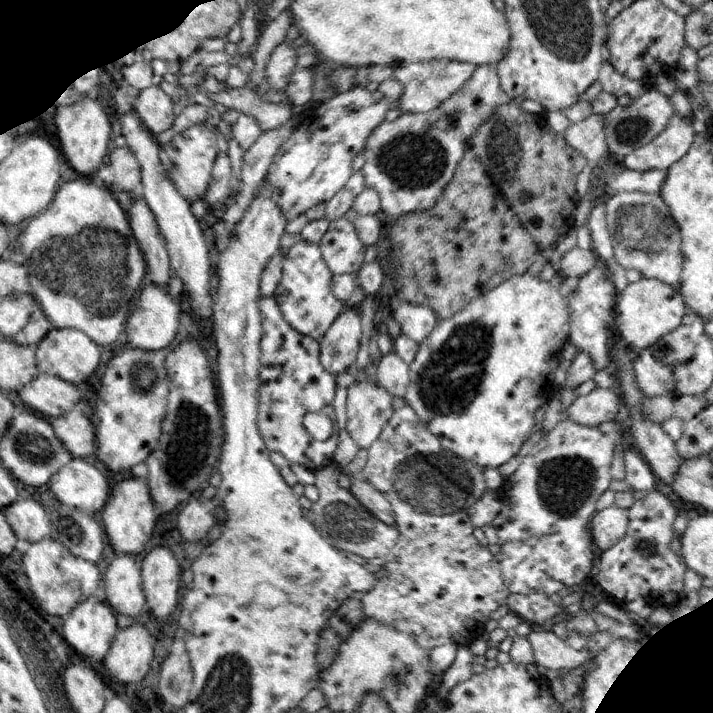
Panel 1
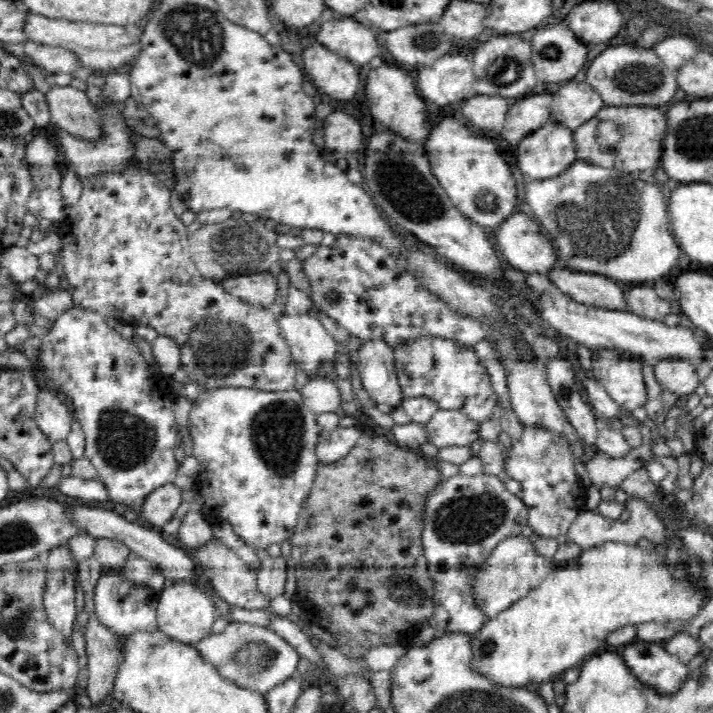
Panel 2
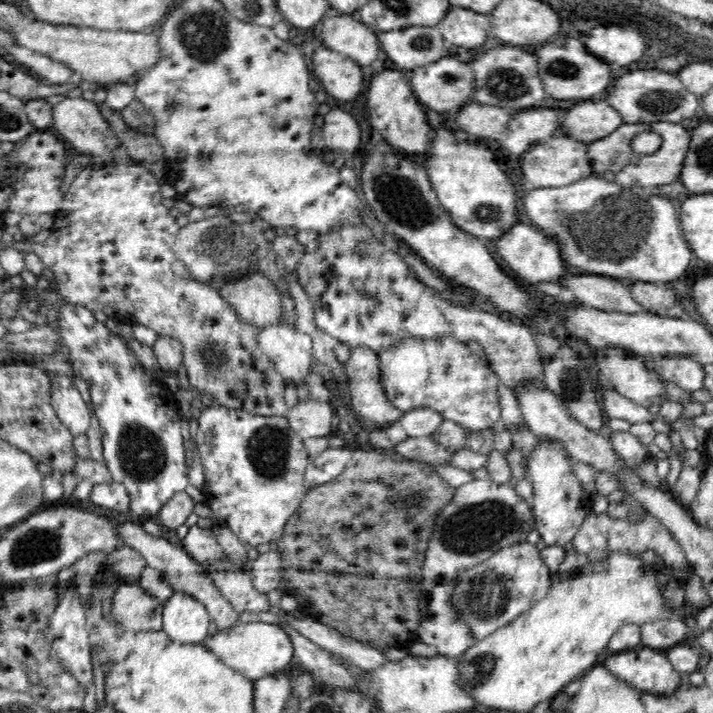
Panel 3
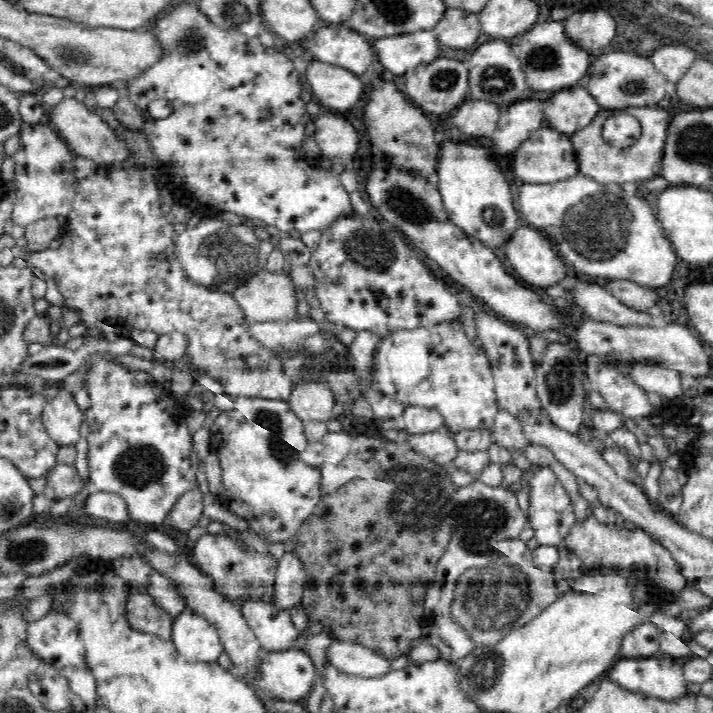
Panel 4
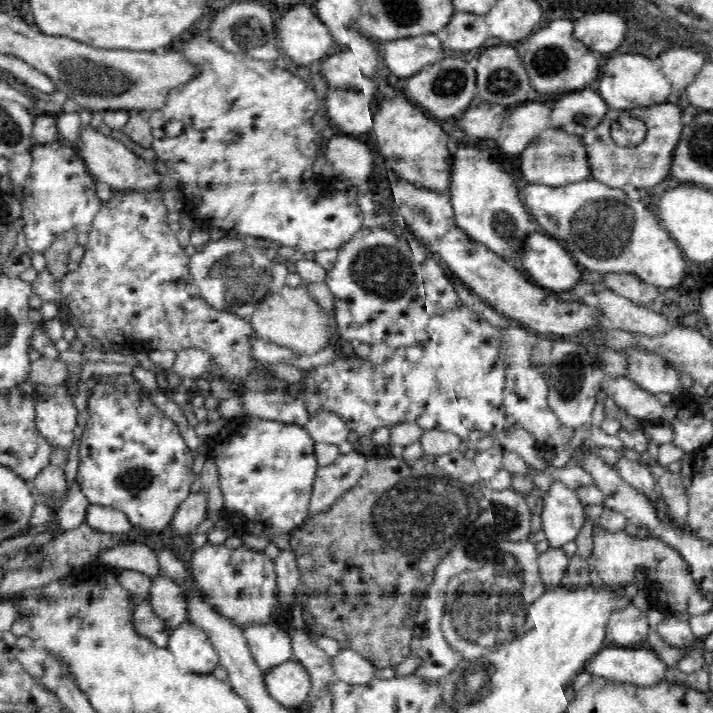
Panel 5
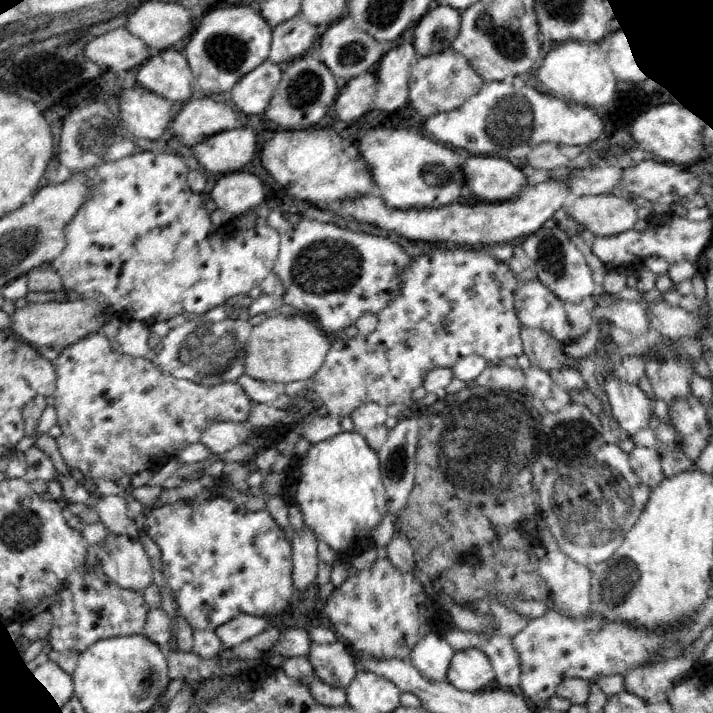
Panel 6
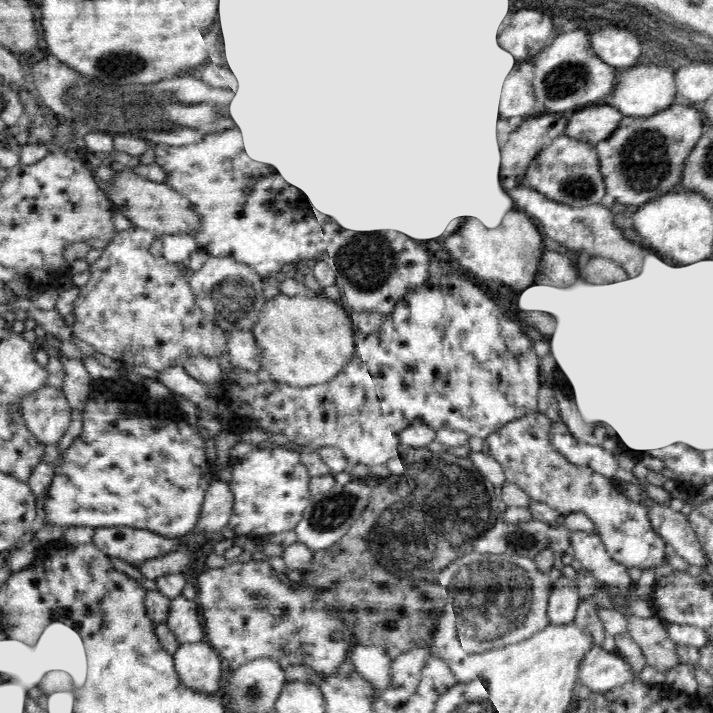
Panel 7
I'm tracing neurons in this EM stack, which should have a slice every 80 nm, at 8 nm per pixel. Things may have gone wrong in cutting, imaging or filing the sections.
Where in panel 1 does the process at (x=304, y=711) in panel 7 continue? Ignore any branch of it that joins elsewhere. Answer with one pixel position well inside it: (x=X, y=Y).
(x=645, y=237)

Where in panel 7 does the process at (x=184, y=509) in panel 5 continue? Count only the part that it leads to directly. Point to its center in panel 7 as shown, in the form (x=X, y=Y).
(x=216, y=513)

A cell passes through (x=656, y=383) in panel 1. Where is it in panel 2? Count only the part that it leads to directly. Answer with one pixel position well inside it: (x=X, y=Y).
(x=139, y=572)

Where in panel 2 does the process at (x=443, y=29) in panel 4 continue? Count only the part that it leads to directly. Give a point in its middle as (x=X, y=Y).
(x=464, y=19)

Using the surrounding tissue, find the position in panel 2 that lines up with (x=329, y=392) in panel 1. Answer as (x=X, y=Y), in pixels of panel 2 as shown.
(x=351, y=326)

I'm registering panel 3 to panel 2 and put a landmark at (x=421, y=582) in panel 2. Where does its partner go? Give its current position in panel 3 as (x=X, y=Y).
(x=419, y=589)

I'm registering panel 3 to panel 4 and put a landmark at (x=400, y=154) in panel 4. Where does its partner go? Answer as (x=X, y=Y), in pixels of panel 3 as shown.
(x=400, y=157)

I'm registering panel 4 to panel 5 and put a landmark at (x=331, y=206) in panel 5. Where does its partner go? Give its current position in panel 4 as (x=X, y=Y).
(x=318, y=190)

